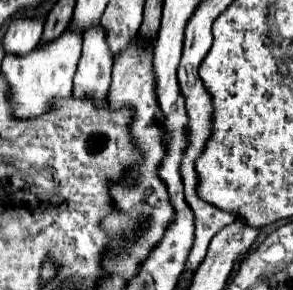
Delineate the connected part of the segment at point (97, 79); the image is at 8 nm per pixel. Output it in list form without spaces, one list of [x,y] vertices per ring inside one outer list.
[[[99,25],[83,41],[83,53],[73,81],[73,97],[93,101],[105,99],[111,85],[111,67],[113,61],[109,49],[105,49],[105,33],[101,33]]]

